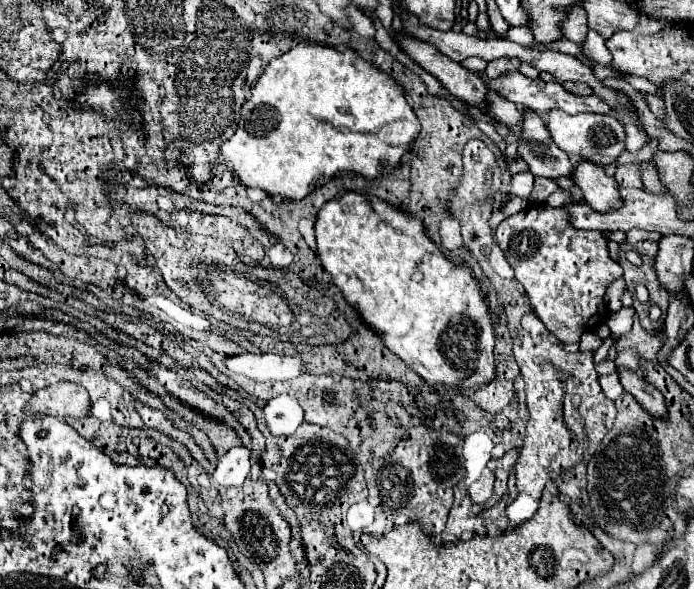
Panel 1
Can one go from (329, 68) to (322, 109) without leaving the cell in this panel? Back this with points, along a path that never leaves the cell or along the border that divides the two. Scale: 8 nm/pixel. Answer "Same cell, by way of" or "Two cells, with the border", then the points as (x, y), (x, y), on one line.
Same cell, by way of (329, 89)

